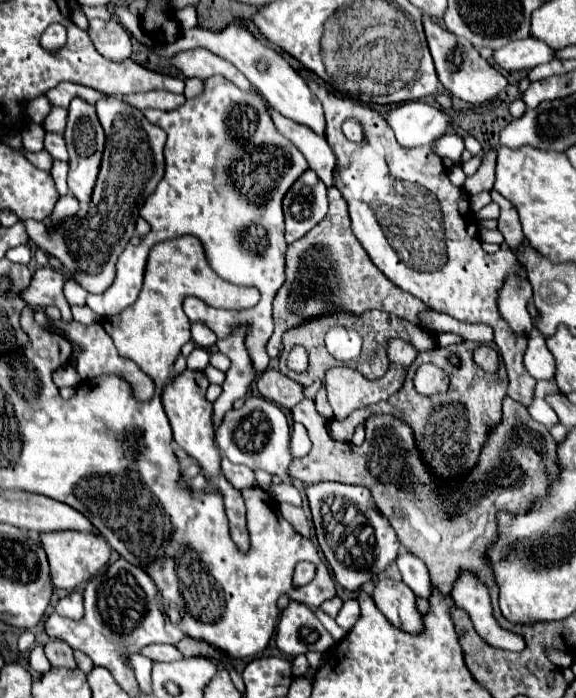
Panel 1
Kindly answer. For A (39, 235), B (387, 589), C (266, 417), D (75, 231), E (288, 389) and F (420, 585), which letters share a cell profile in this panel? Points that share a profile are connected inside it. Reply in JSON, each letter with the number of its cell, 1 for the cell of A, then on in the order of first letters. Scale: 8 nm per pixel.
{"A":1,"B":2,"C":3,"D":1,"E":4,"F":5}

